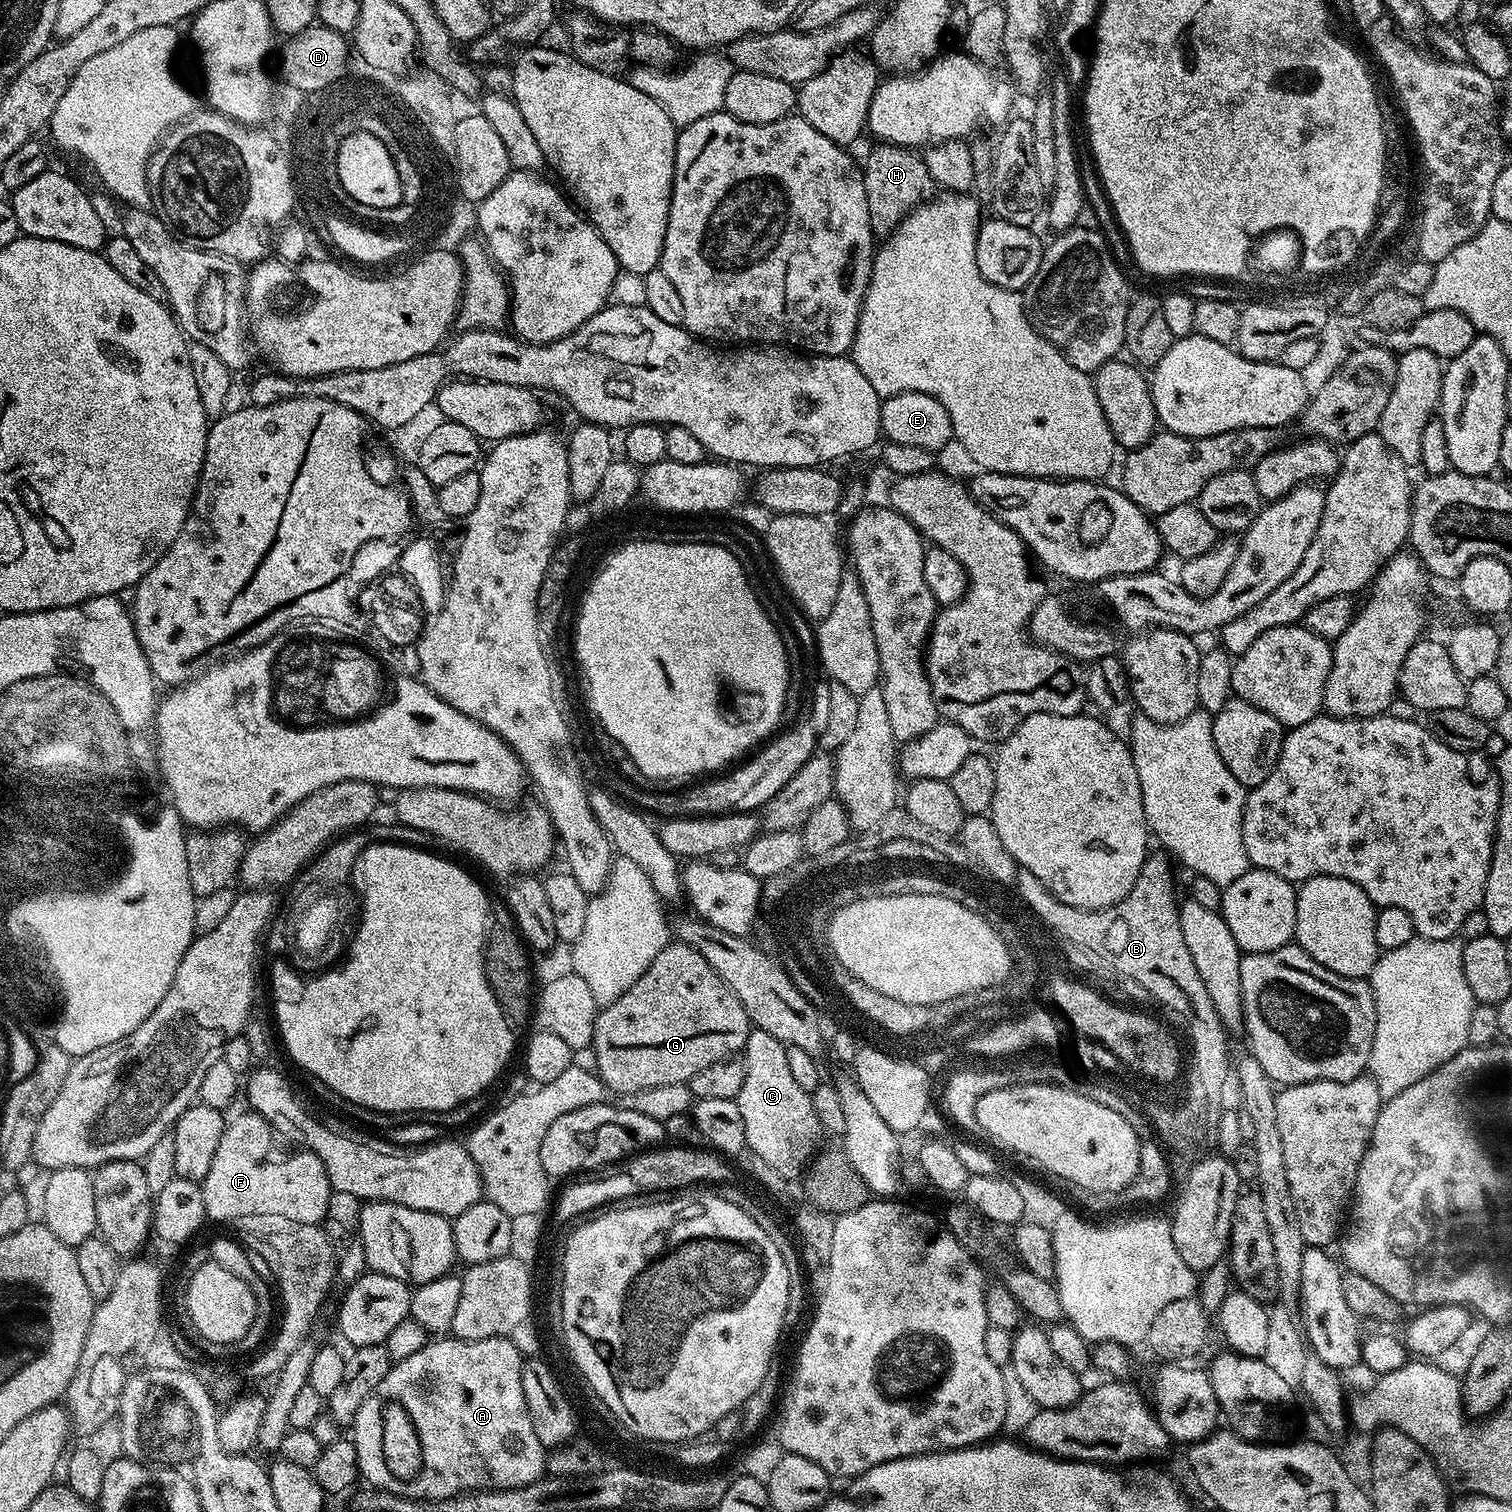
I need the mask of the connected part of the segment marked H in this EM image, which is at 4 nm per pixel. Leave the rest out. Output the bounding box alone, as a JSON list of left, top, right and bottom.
[862,142,934,238]

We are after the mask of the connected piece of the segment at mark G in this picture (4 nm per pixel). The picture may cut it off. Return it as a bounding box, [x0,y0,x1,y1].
[590,942,750,1094]

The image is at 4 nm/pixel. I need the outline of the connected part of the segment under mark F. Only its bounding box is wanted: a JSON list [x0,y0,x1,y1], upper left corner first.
[202,1110,334,1224]

